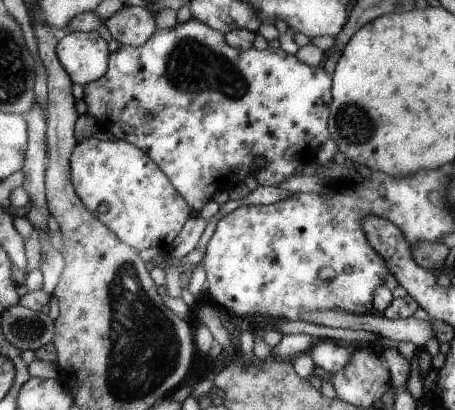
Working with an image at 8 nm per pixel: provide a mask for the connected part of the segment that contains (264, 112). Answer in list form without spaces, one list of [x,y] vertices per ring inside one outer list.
[[[192,17],[191,19],[187,20],[183,23],[176,23],[172,28],[169,29],[156,29],[156,32],[148,39],[142,46],[133,47],[130,45],[122,45],[119,49],[114,52],[110,53],[110,66],[109,69],[106,71],[104,76],[101,76],[99,79],[95,81],[89,82],[87,85],[84,86],[84,95],[83,100],[87,104],[87,114],[93,116],[98,124],[100,125],[101,134],[104,136],[112,136],[116,139],[124,139],[126,142],[132,143],[134,146],[140,148],[140,150],[146,151],[146,154],[158,165],[161,167],[163,171],[169,176],[170,180],[173,182],[173,185],[177,187],[180,194],[185,198],[185,201],[189,203],[189,205],[194,210],[195,214],[198,214],[200,208],[210,200],[210,178],[214,178],[214,180],[218,180],[218,184],[220,184],[220,178],[222,176],[226,176],[228,174],[228,180],[230,182],[238,182],[238,180],[244,180],[246,178],[246,174],[254,168],[254,164],[256,164],[256,158],[263,158],[265,160],[264,166],[260,166],[258,170],[254,170],[254,174],[252,175],[254,178],[257,179],[259,185],[266,185],[266,186],[273,186],[278,187],[281,182],[284,180],[288,180],[288,178],[292,178],[294,176],[294,170],[296,170],[296,166],[298,164],[307,164],[310,165],[310,160],[312,158],[316,158],[314,154],[316,154],[316,150],[320,148],[320,144],[324,142],[324,140],[328,140],[328,104],[332,104],[333,100],[333,77],[326,72],[322,66],[318,67],[310,67],[305,63],[301,63],[298,61],[296,55],[291,55],[290,53],[284,52],[281,48],[280,49],[273,49],[273,48],[266,48],[266,50],[257,50],[255,48],[240,50],[234,47],[231,47],[228,42],[226,42],[225,35],[222,34],[219,30],[214,30],[212,27],[209,27],[206,23],[200,22],[198,19]]]

